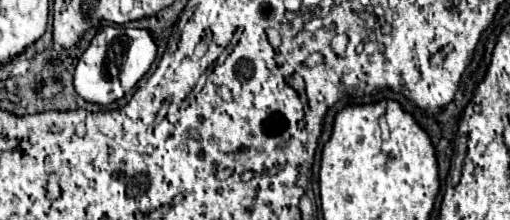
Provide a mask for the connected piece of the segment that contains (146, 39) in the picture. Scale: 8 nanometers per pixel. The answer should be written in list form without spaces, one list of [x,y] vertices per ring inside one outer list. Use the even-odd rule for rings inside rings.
[[[102,24],[96,30],[94,38],[90,40],[90,46],[78,60],[74,74],[74,88],[88,102],[110,104],[136,86],[136,82],[148,72],[154,58],[156,58],[156,42],[146,28]]]

